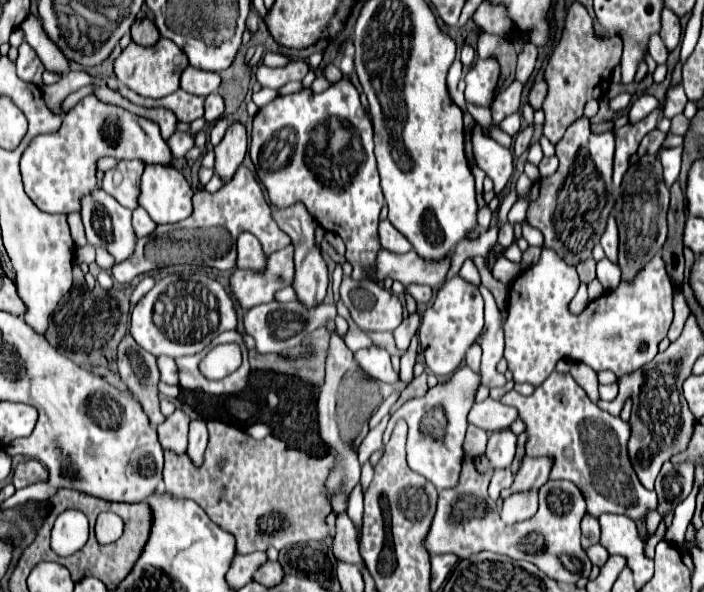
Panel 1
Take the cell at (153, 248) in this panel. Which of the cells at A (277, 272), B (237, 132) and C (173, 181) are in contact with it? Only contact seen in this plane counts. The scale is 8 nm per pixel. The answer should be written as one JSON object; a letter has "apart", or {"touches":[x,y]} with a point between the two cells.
{"A":{"touches":[278,249]},"B":{"touches":[234,173]},"C":{"touches":[186,217]}}

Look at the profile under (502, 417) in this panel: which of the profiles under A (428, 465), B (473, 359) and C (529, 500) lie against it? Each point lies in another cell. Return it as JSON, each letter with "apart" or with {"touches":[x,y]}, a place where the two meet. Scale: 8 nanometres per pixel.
{"A":{"touches":[468,413]},"B":"apart","C":"apart"}

